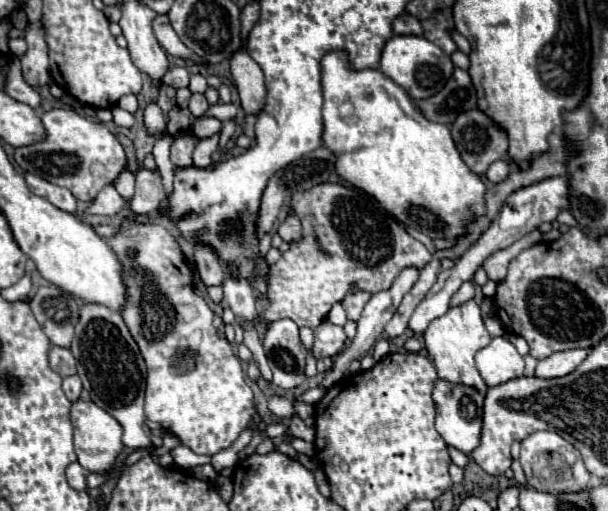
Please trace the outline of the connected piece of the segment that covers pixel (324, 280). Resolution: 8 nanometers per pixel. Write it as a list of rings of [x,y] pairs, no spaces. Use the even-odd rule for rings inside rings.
[[[326,182],[304,192],[296,192],[290,202],[290,214],[300,218],[302,238],[290,242],[290,248],[280,256],[280,260],[274,266],[270,266],[270,274],[266,278],[268,306],[260,314],[260,318],[266,322],[292,318],[298,326],[308,326],[314,330],[326,320],[330,308],[336,302],[342,302],[352,288],[370,294],[382,292],[392,286],[392,282],[404,268],[414,266],[422,270],[432,260],[432,254],[426,250],[424,244],[414,240],[388,212],[380,208],[380,204],[372,196],[354,186]]]

